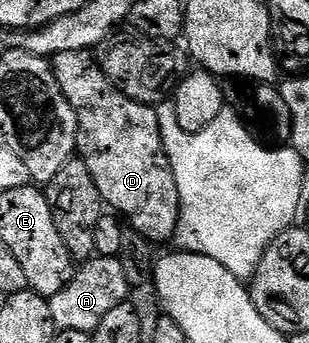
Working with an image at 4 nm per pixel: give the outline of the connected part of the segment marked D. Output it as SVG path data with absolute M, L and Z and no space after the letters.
M88 49L63 51L55 55L51 59L51 68L67 103L71 103L77 116L77 153L87 171L91 171L91 179L95 179L95 187L99 187L102 202L108 208L110 205L113 208L110 210L120 215L132 232L143 235L150 243L172 242L177 236L177 224L181 214L179 187L175 187L175 175L165 154L156 108L151 105L140 105L120 93L109 82L107 75L103 75L96 56Z

